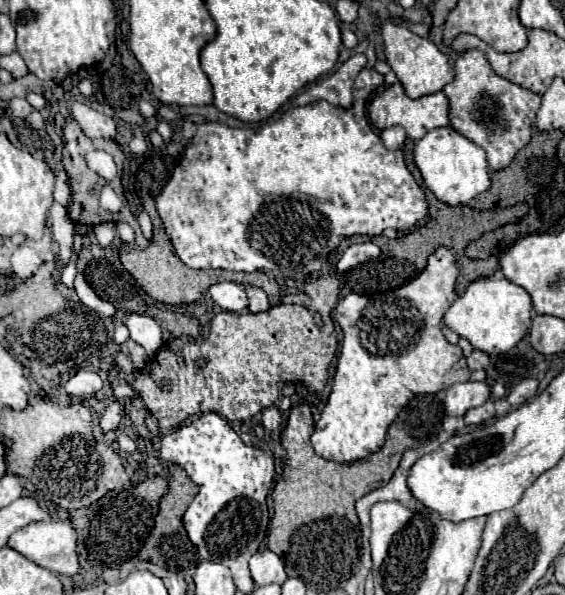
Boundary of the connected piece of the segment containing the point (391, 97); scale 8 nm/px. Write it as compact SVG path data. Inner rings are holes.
M394 83L390 87L382 87L370 99L370 103L368 103L368 115L370 115L370 121L378 129L388 129L392 125L402 125L406 129L406 135L412 141L418 141L428 131L432 131L436 127L448 125L448 103L446 103L446 95L442 95L442 91L432 93L432 95L424 95L424 97L418 97L418 99L410 99L410 97L406 97L402 85Z

